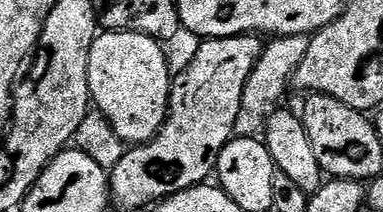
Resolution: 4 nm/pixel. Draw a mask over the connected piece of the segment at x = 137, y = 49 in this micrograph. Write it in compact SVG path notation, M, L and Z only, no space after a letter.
M111 30L108 32L98 33L97 39L91 44L91 60L87 64L87 80L89 81L89 93L91 102L96 109L100 110L101 115L109 121L111 128L115 128L115 132L126 144L140 144L142 142L150 142L162 126L165 125L165 119L169 116L169 92L171 89L171 73L169 71L168 60L166 58L166 47L157 39L151 36L143 36L135 32L127 32L126 30Z

